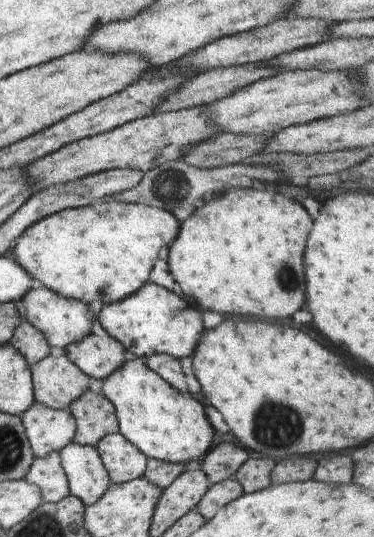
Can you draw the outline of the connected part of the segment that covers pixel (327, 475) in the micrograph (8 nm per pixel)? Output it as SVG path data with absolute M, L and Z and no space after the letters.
M334 454L320 458L313 476L324 484L348 484L353 479L354 462L350 454Z

